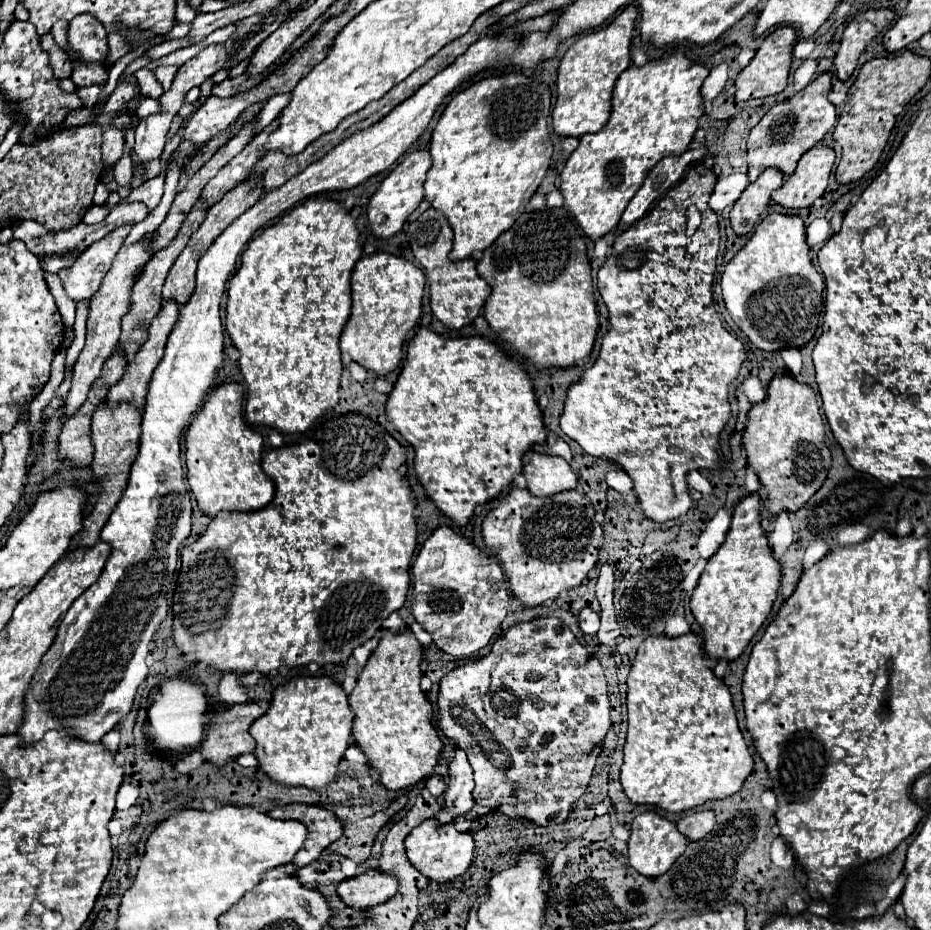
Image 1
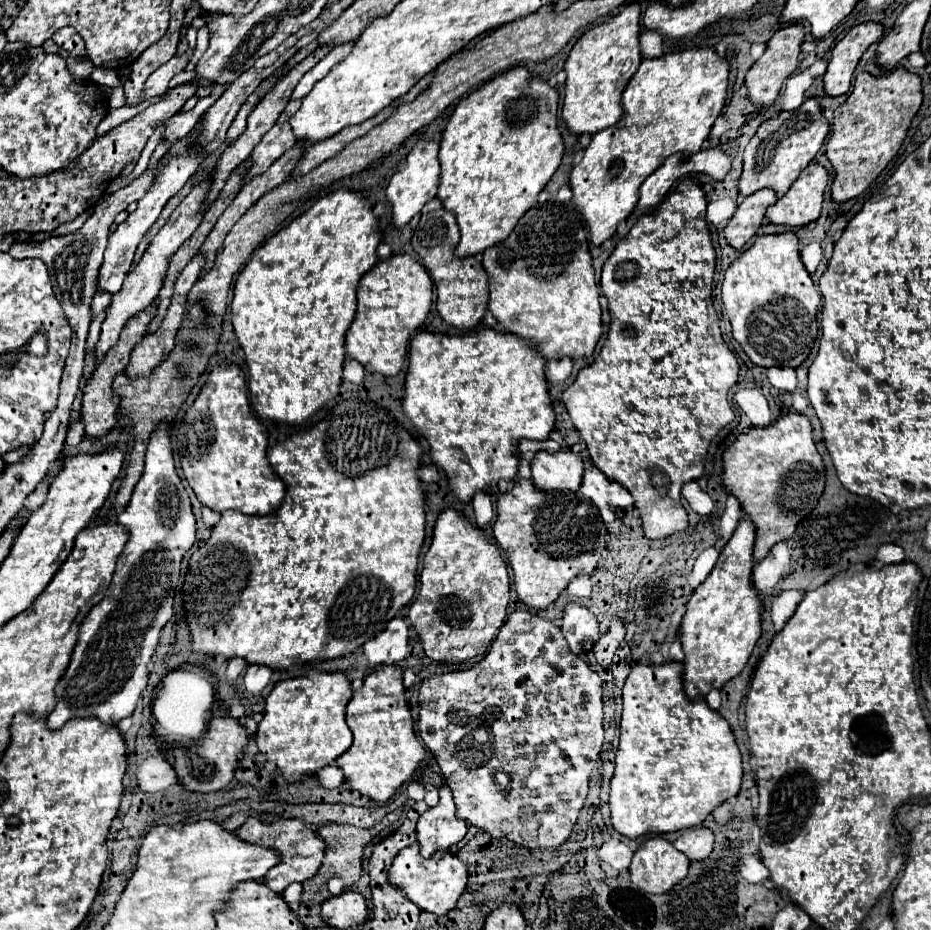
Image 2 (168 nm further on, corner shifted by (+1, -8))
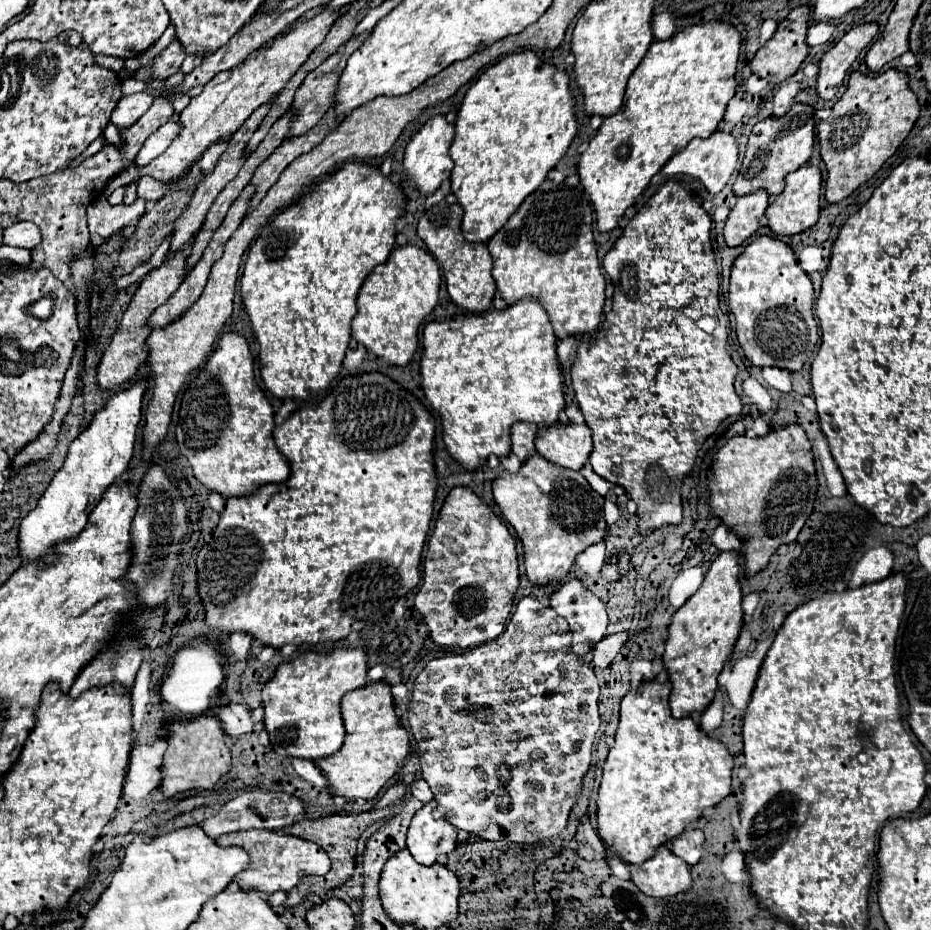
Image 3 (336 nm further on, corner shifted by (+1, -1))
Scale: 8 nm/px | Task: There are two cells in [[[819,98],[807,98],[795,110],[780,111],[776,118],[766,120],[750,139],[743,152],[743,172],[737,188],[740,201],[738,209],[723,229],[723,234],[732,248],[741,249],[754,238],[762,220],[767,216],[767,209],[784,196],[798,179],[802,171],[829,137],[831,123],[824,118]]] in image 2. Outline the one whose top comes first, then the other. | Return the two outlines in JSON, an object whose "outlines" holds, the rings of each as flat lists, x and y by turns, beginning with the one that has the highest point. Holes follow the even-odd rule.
{"outlines":[[[807,98,795,110,780,111,776,118,766,120,750,139,743,152,743,172,737,188,740,197,753,195,764,188,782,197,829,137,831,123,824,118,819,98]],[[767,188,740,198,736,213,723,229,727,243,735,249,744,248,761,227,768,207,778,199,776,192]]]}

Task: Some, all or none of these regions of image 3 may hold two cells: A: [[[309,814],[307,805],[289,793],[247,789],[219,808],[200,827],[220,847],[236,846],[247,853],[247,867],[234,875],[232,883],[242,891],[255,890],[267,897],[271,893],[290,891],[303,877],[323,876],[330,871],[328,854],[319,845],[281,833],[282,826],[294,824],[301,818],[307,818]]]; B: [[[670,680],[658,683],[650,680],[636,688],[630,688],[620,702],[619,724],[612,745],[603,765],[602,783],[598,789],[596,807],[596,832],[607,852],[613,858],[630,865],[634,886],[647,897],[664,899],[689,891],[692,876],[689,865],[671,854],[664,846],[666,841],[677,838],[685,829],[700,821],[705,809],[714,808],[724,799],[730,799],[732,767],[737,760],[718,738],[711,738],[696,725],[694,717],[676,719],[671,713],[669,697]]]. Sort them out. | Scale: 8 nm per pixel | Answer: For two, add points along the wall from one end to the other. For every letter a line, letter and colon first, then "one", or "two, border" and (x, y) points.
A: two, border (280, 830), (248, 828), (225, 832), (215, 839)
B: two, border (663, 845), (661, 844), (640, 864), (631, 866)

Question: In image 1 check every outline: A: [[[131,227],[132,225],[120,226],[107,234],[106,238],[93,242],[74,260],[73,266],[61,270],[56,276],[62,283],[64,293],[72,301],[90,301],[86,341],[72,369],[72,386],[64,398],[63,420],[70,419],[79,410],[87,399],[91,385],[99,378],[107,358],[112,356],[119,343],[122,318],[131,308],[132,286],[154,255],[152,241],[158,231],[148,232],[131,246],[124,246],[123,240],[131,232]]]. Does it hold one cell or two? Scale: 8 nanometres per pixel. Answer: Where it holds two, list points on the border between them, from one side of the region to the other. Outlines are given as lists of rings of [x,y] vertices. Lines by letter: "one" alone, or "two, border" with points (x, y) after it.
A: two, border (123, 246), (114, 255), (111, 265), (97, 291), (89, 300)

